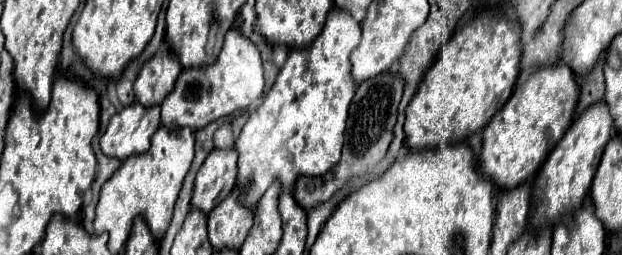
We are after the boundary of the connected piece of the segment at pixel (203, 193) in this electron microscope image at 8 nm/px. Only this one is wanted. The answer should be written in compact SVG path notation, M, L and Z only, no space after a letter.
M214 149L206 157L194 181L192 207L210 213L236 187L236 161L236 149Z

